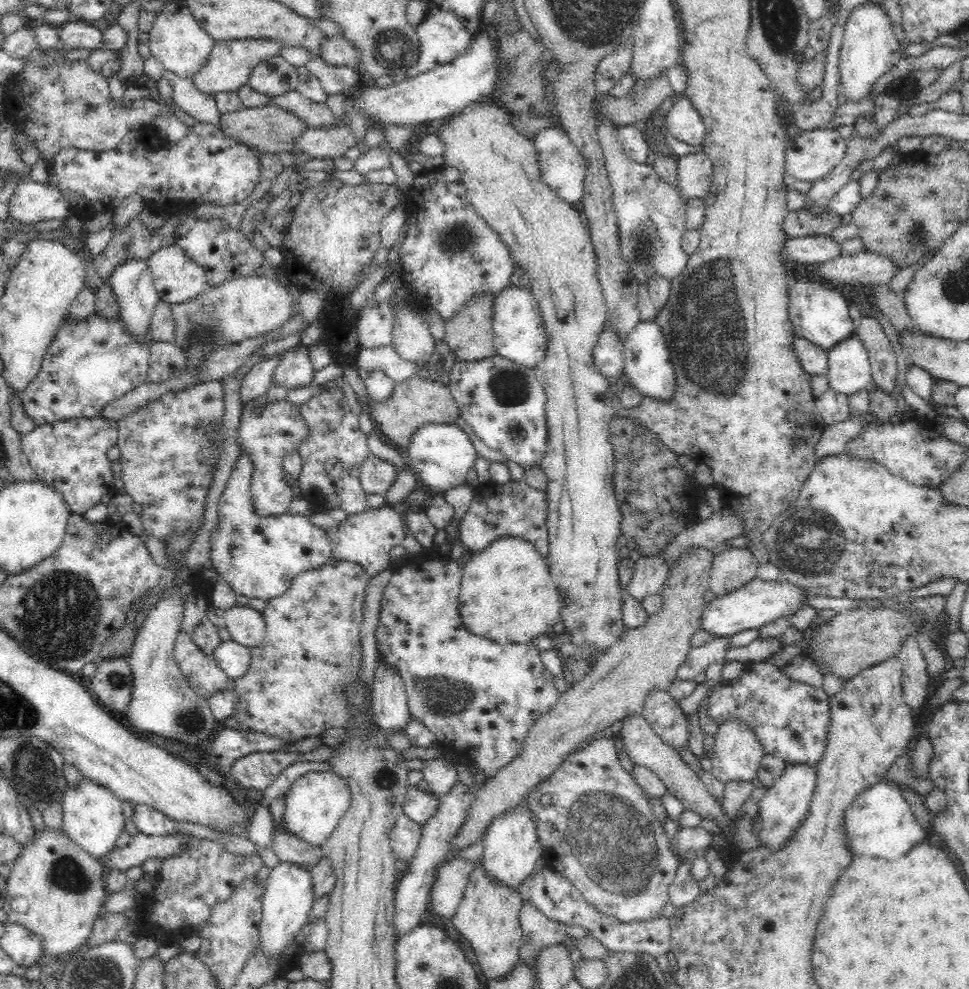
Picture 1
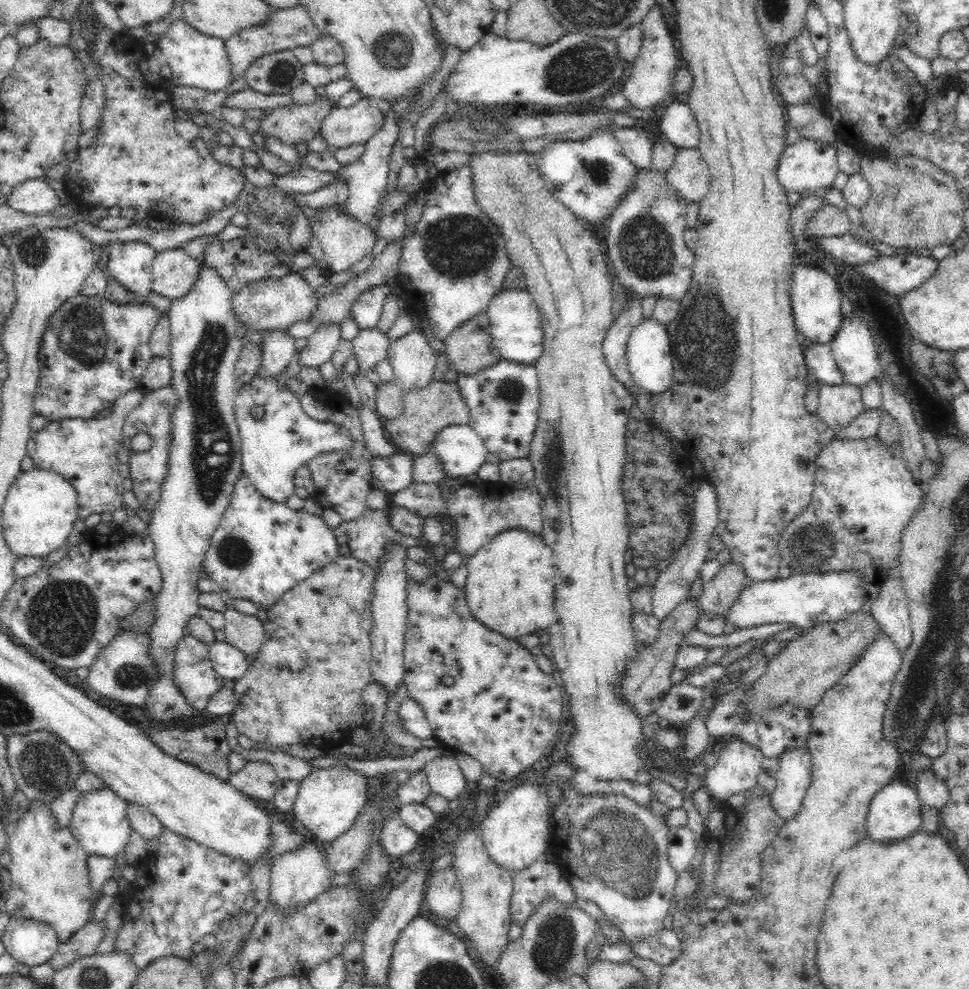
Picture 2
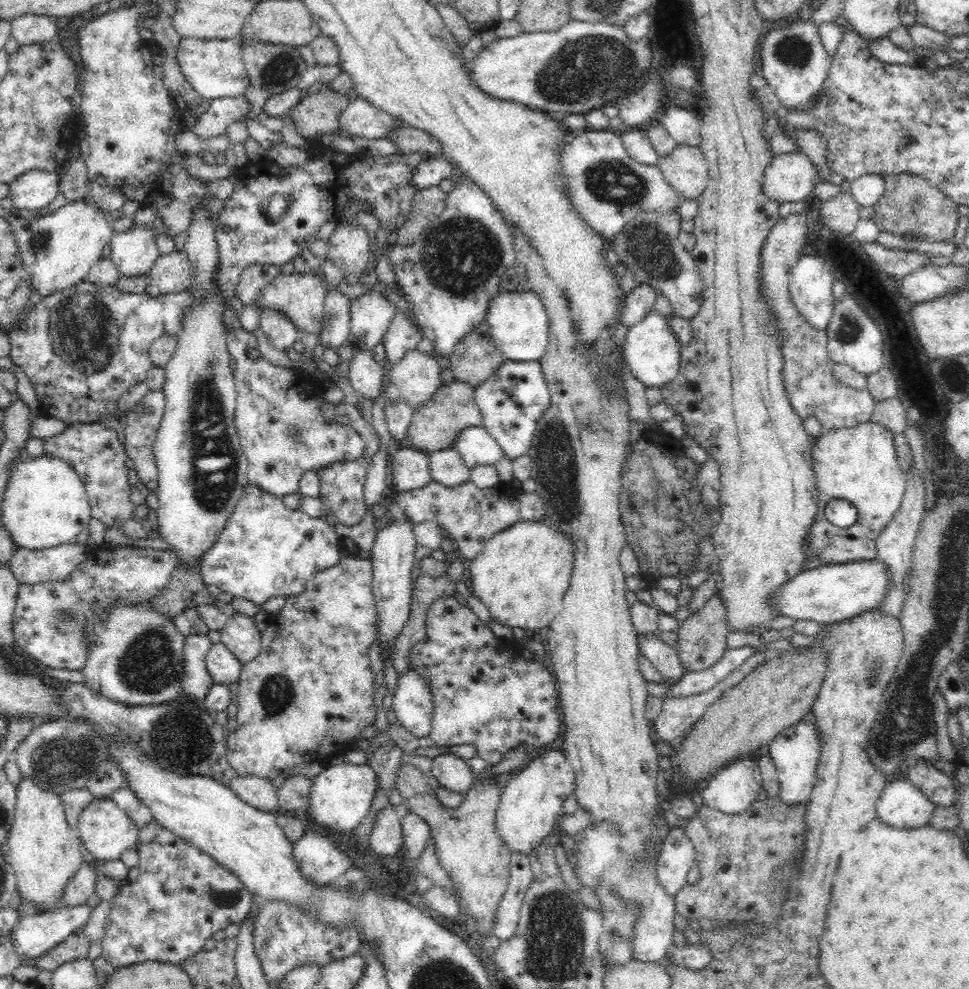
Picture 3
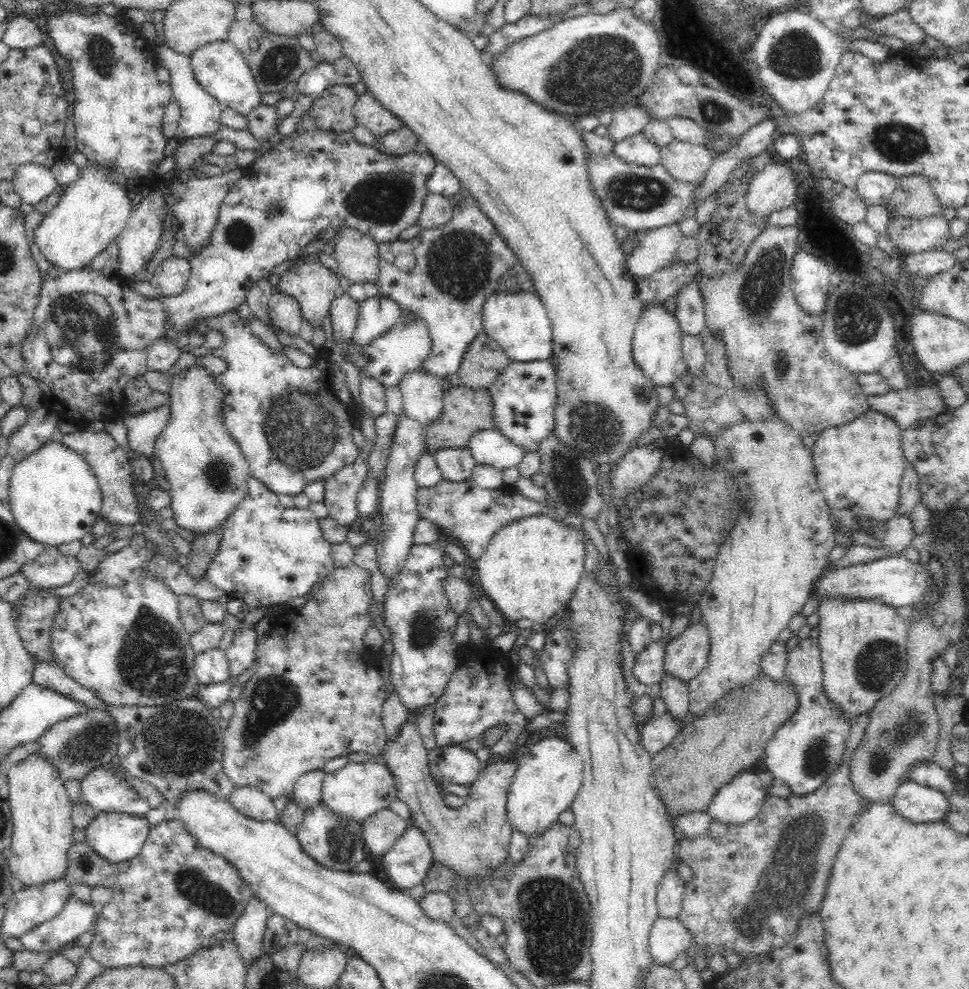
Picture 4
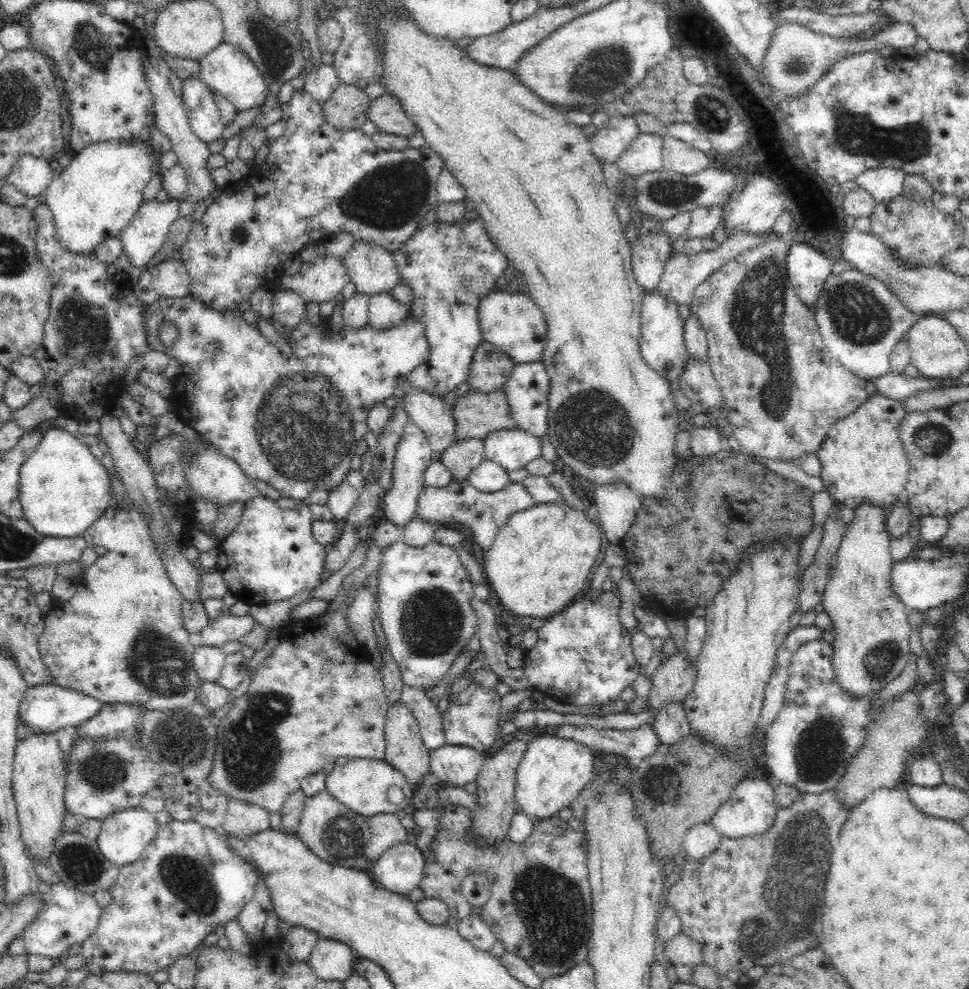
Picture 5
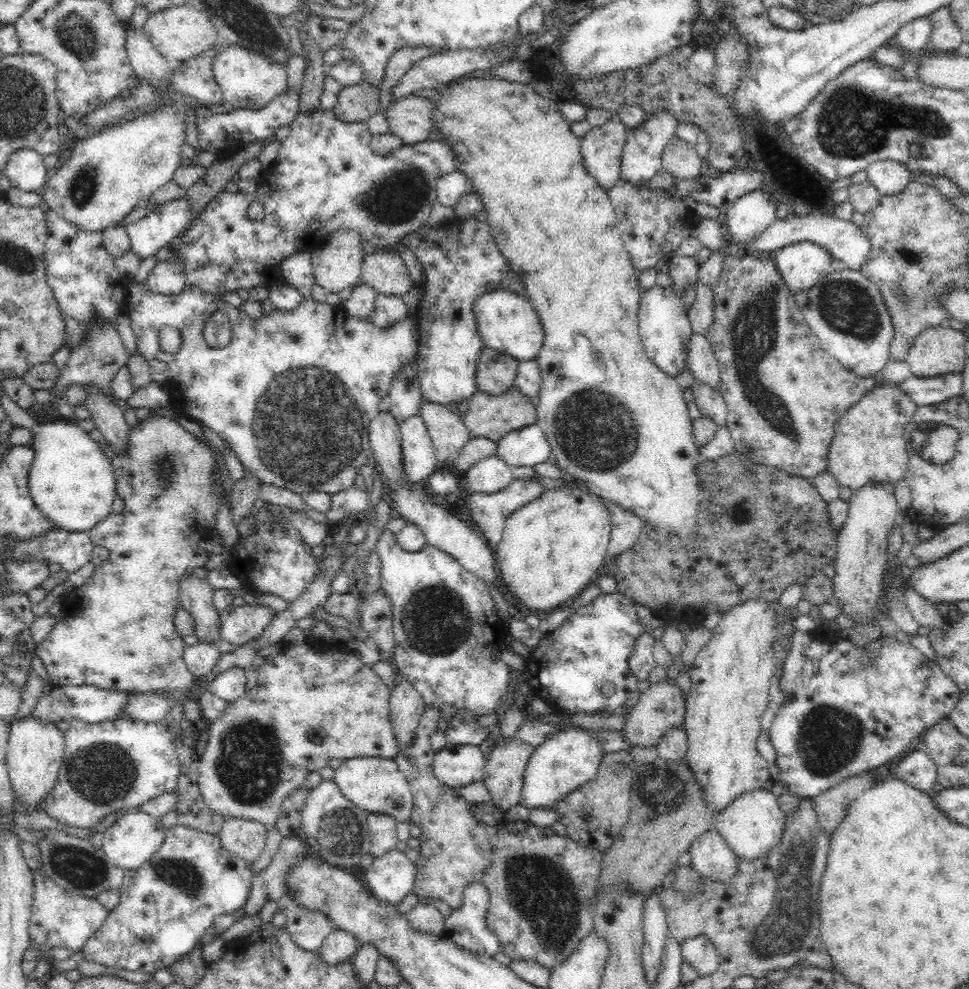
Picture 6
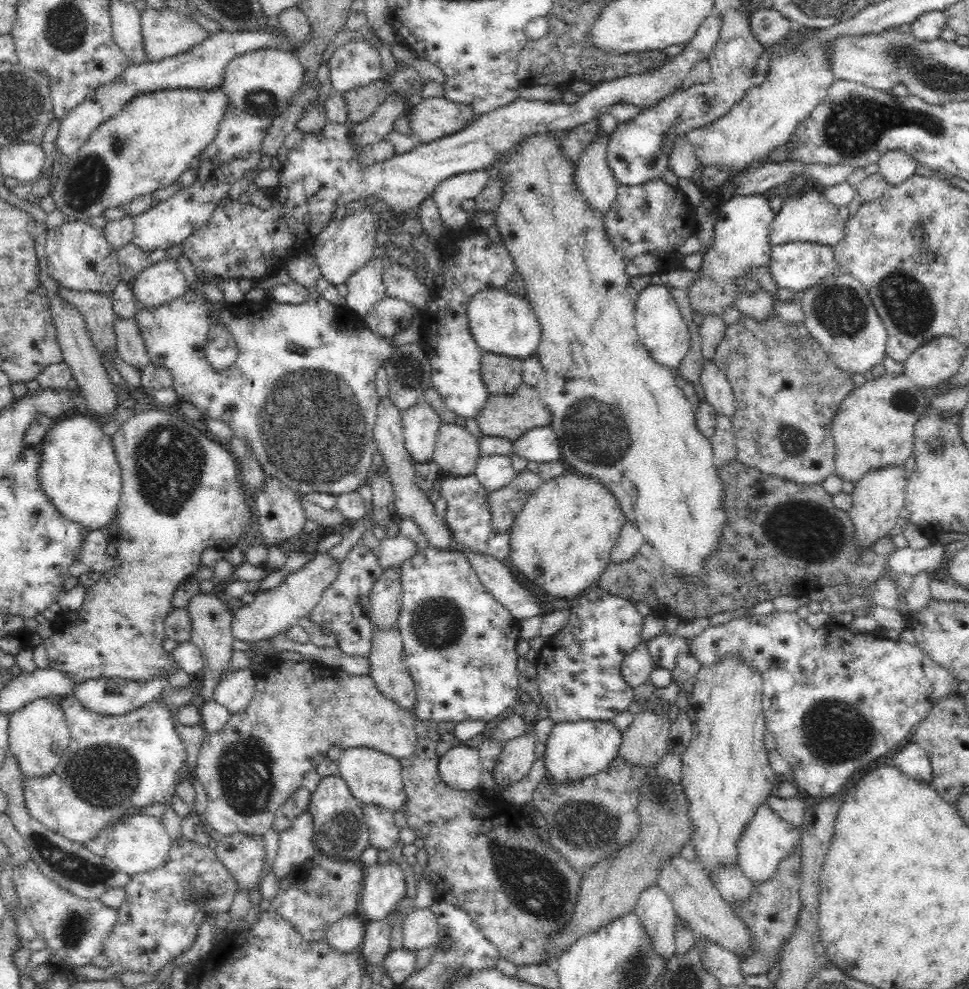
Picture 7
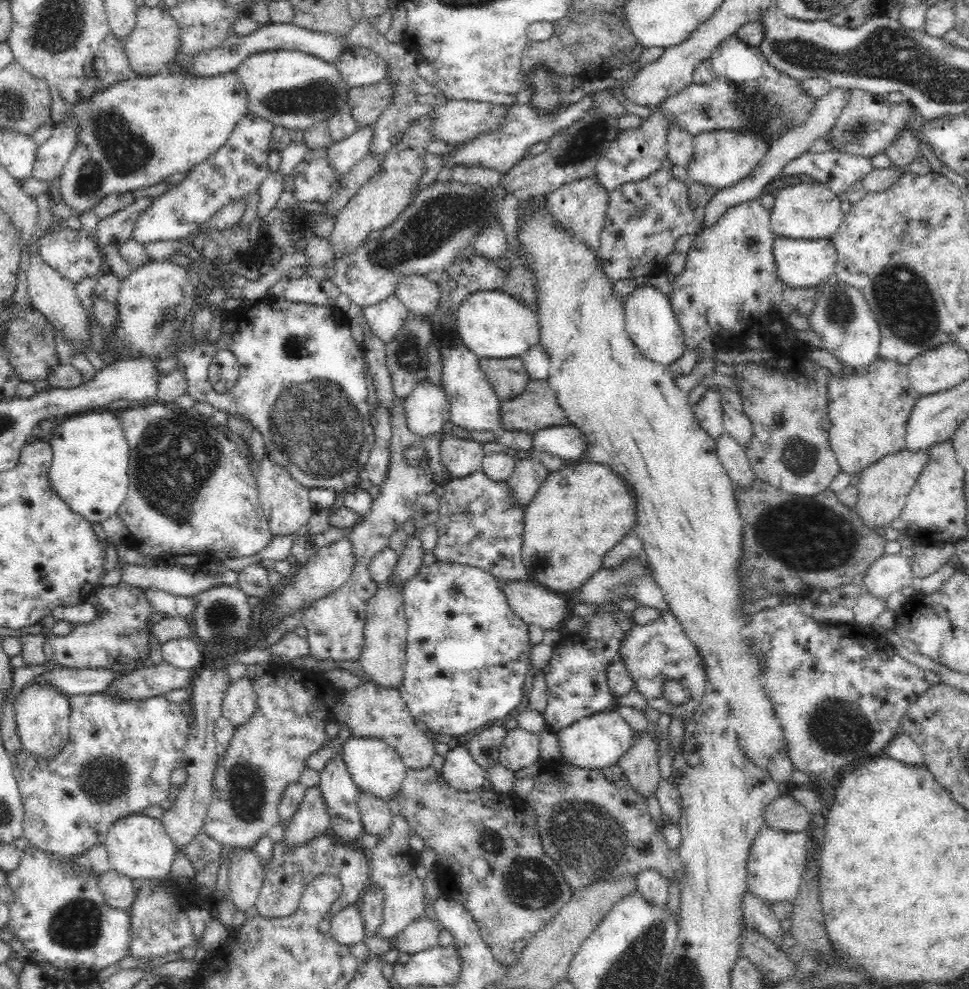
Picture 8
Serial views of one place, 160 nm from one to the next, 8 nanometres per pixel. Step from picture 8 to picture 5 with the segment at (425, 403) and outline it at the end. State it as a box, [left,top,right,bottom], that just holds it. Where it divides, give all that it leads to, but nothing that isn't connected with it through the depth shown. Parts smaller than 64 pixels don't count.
[384,419,436,528]

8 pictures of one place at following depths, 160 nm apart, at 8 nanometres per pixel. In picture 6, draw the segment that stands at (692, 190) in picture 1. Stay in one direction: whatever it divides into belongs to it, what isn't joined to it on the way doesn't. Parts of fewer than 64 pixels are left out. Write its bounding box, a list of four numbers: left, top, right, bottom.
[662,137,706,179]

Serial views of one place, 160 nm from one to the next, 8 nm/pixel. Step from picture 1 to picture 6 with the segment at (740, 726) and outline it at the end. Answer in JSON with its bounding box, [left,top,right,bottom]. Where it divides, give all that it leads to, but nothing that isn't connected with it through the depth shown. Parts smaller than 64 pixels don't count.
[714,788,786,860]

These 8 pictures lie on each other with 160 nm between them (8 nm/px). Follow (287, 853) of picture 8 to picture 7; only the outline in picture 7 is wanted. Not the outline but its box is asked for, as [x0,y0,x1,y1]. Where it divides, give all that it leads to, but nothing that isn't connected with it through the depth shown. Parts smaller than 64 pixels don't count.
[269,850,363,941]

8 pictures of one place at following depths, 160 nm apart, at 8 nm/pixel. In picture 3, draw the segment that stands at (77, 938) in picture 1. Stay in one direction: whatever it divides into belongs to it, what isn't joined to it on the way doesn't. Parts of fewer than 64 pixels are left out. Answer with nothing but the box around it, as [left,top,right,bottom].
[5,774,84,913]

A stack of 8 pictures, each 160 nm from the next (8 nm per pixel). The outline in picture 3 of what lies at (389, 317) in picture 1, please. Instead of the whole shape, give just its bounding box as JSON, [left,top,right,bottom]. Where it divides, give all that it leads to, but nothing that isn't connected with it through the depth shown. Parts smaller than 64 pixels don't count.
[349,349,384,402]

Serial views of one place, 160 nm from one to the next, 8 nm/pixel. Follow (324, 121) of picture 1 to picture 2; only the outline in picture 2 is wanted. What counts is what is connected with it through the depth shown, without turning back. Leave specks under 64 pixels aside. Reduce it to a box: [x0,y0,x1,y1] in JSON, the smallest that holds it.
[222,87,290,112]

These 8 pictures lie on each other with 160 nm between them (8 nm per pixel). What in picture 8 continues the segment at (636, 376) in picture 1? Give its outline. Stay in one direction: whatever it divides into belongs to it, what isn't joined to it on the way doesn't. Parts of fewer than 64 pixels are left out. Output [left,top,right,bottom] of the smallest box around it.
[624,284,684,365]

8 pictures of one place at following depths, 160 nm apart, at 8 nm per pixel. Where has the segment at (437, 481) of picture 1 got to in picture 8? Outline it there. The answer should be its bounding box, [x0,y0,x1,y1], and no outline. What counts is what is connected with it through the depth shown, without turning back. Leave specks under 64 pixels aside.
[533,424,588,460]

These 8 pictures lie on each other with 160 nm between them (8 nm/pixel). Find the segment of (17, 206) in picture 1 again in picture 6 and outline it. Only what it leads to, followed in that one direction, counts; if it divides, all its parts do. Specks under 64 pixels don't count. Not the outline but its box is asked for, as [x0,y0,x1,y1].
[5,149,51,191]

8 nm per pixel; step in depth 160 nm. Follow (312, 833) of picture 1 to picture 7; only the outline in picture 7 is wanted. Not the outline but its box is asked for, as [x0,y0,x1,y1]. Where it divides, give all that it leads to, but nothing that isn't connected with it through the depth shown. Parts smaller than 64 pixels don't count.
[336,747,406,812]

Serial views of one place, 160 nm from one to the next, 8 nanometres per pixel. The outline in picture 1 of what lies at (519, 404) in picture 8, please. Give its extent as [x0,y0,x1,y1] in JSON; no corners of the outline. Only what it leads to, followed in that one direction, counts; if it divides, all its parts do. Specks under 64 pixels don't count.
[364,376,461,448]

